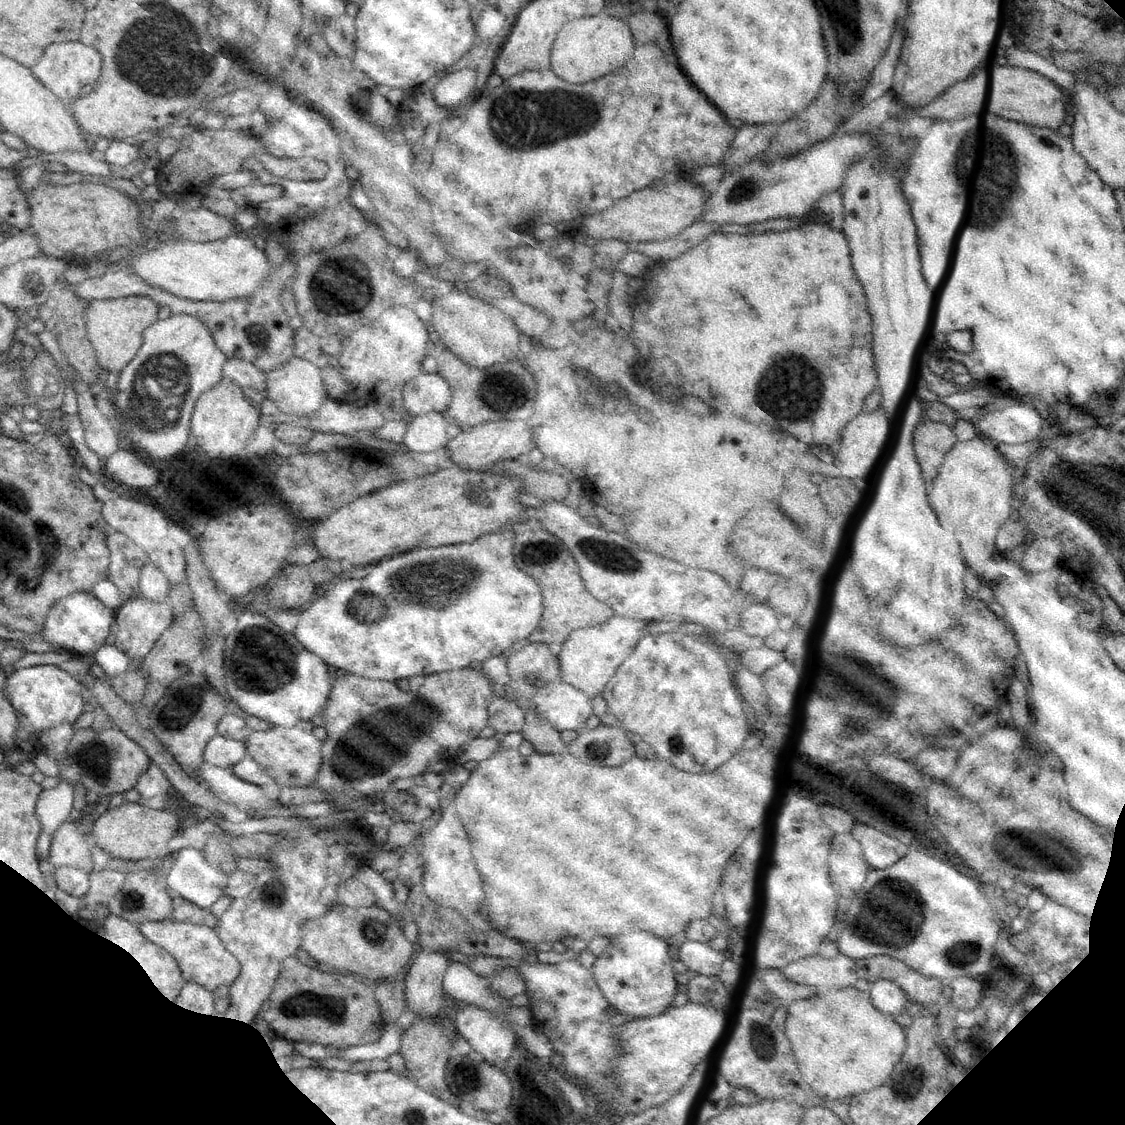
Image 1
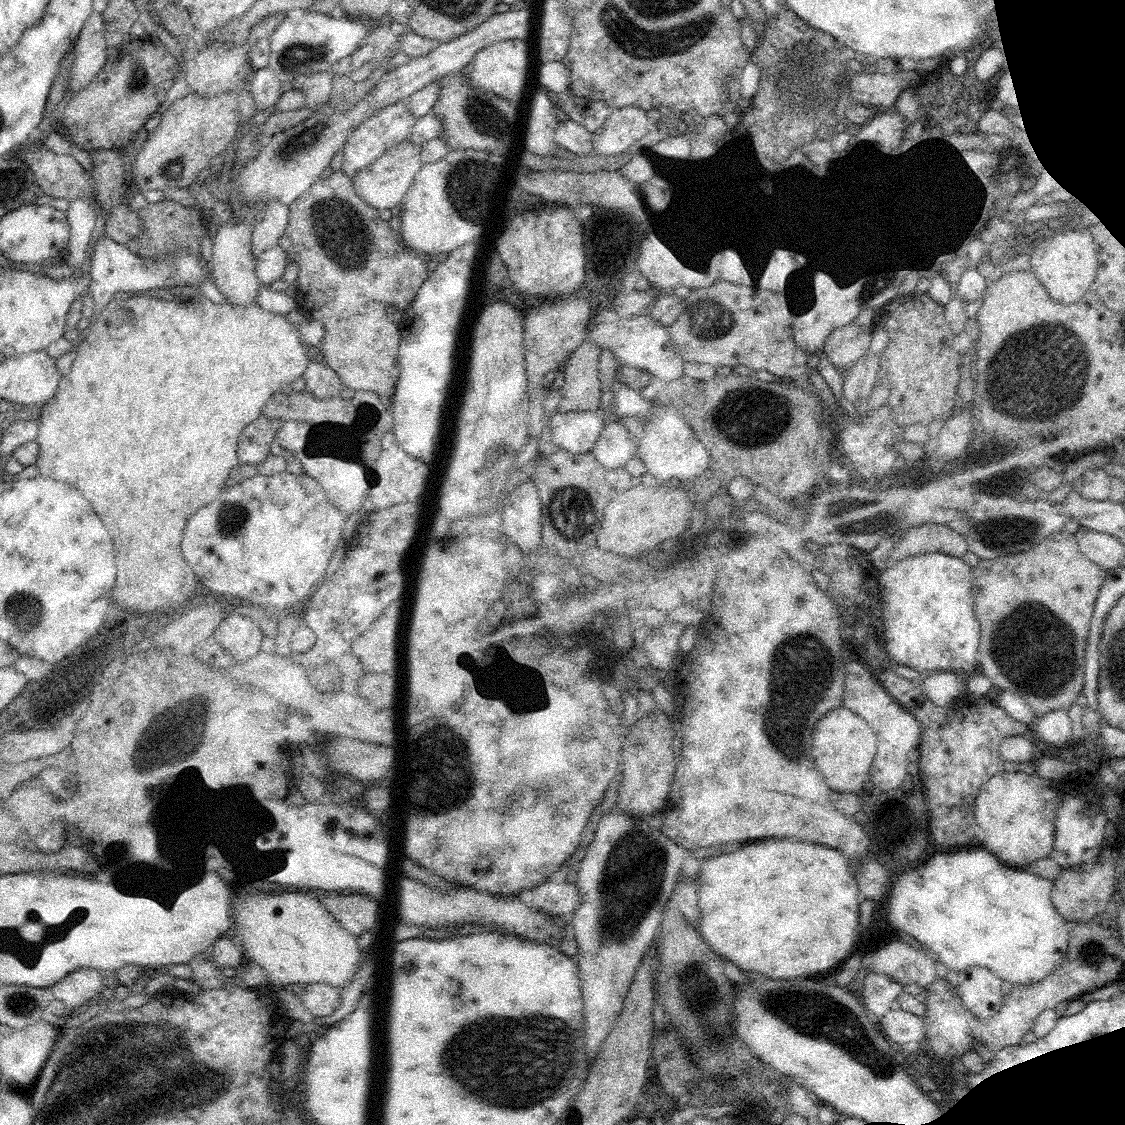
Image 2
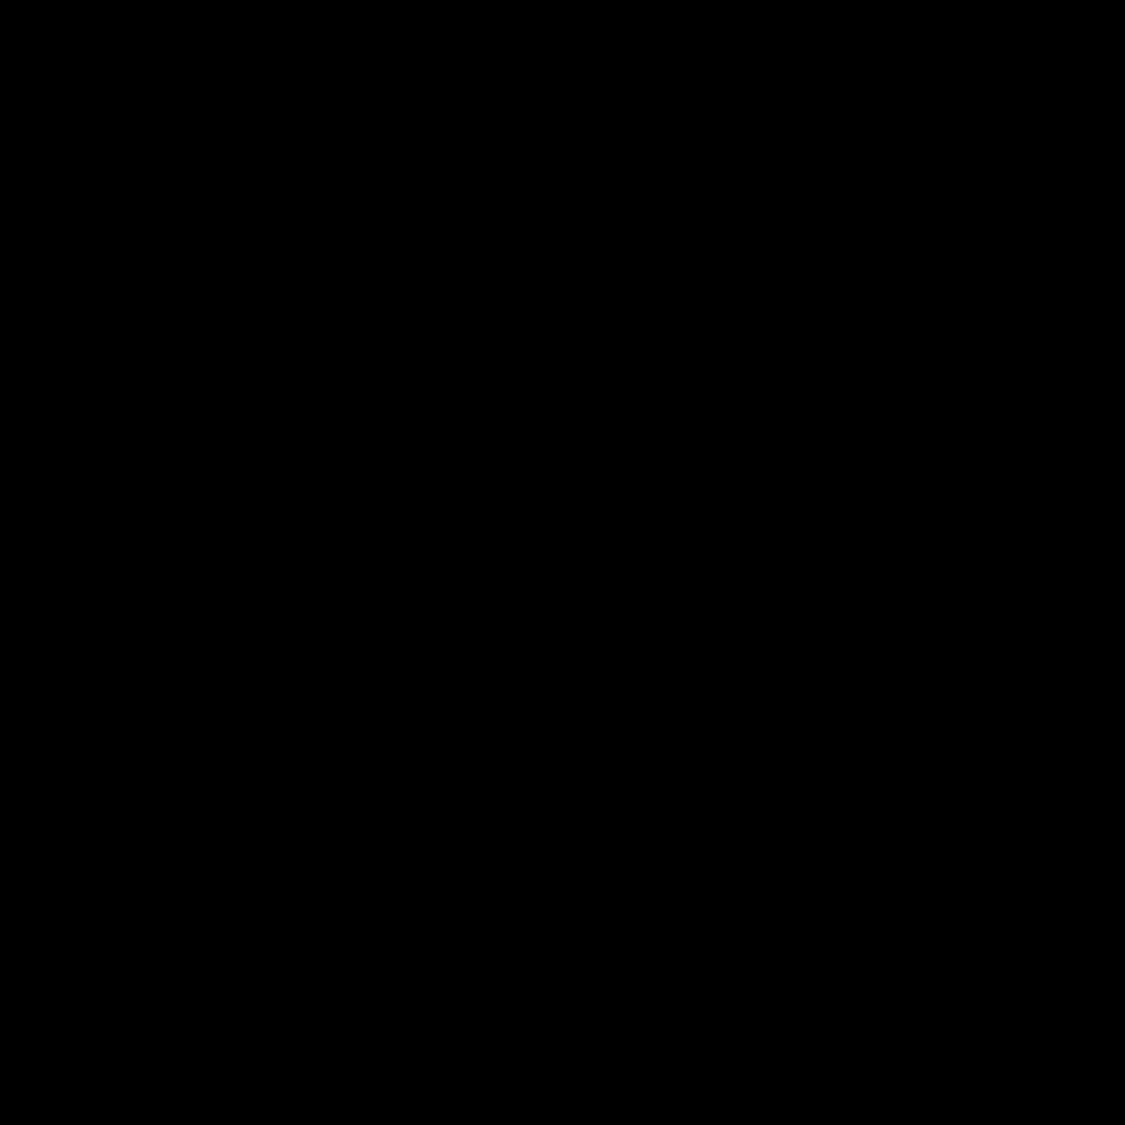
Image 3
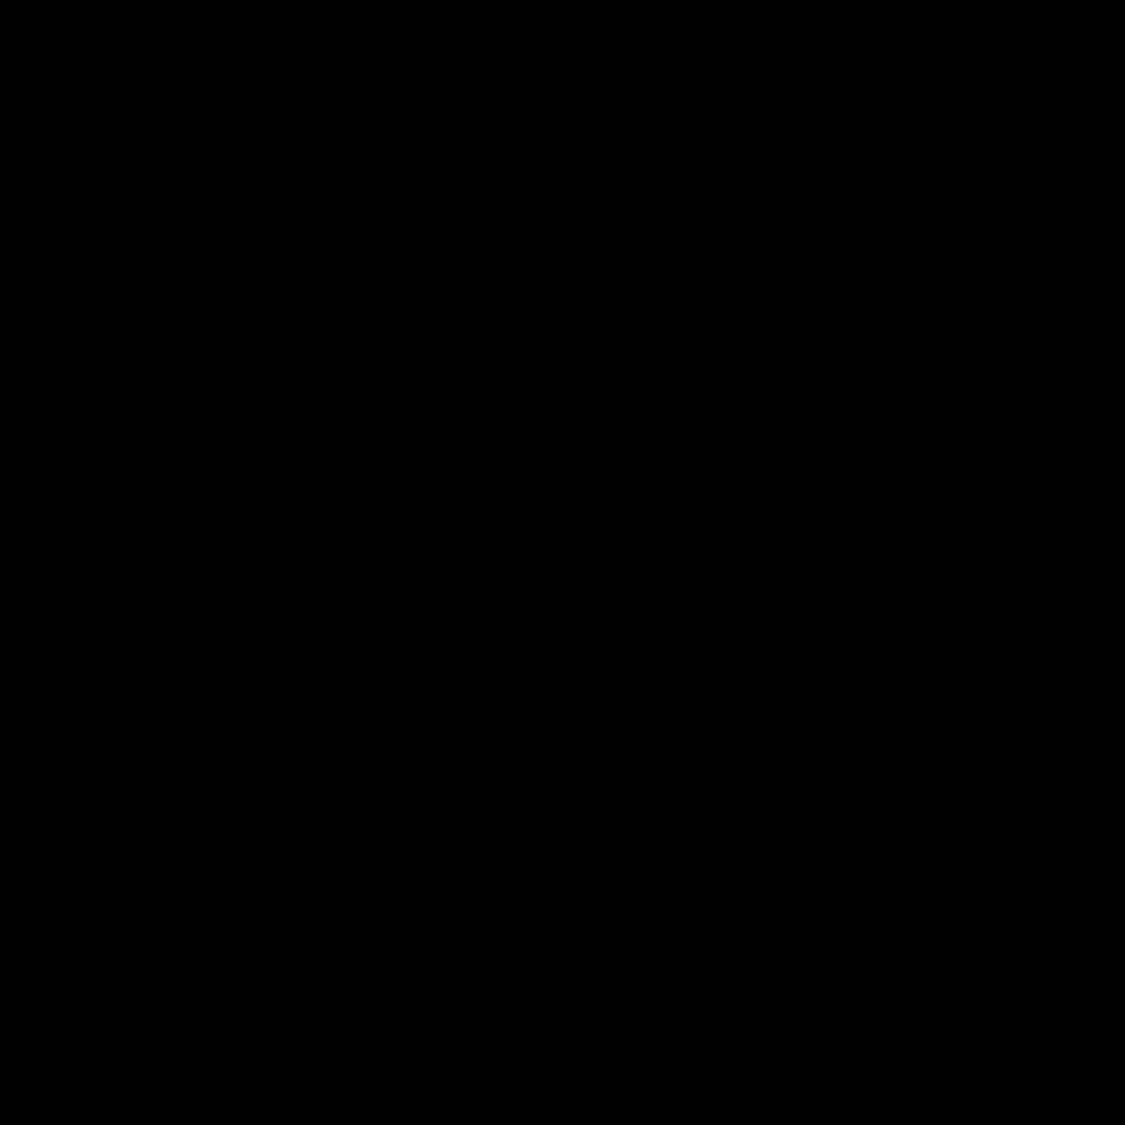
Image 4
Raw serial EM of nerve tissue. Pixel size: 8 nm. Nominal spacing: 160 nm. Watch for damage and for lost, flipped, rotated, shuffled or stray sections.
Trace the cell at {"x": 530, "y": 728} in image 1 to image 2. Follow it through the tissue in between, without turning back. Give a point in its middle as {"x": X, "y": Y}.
{"x": 304, "y": 405}

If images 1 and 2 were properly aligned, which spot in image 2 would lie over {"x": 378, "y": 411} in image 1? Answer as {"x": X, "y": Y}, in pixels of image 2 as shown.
{"x": 603, "y": 395}

